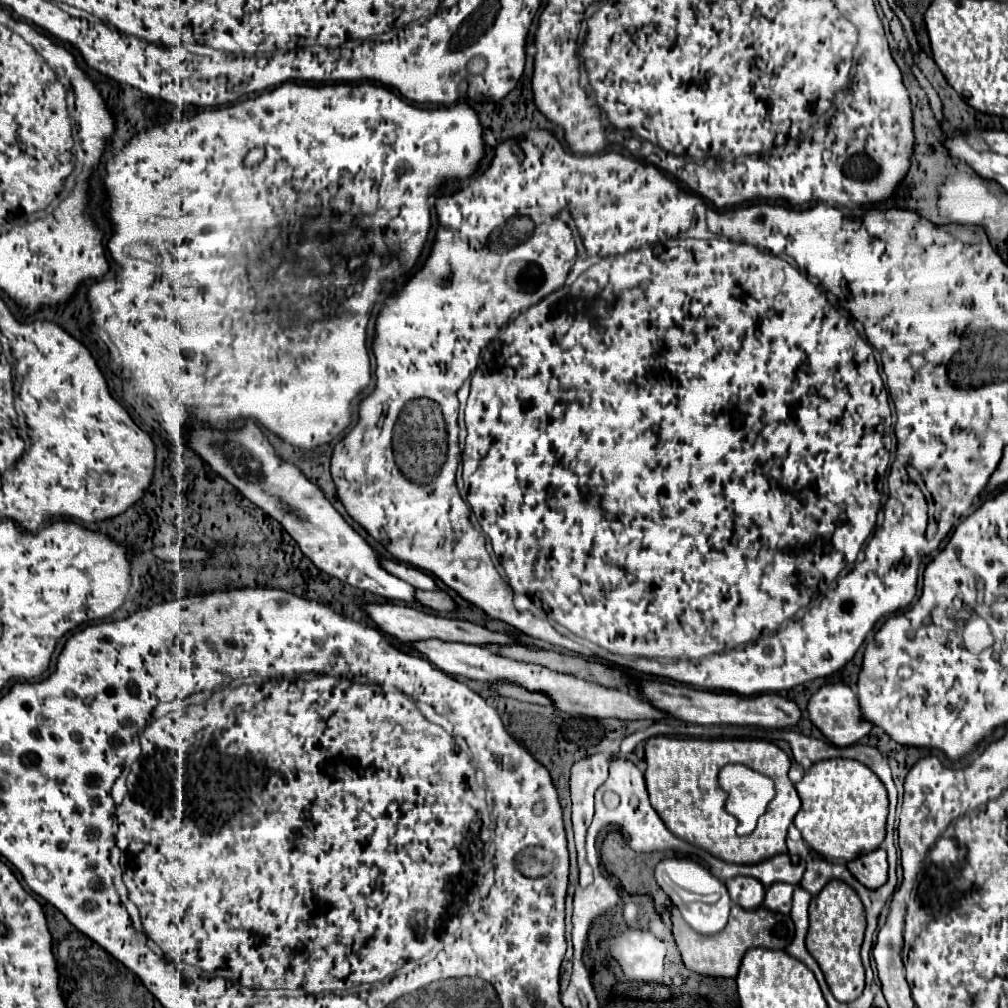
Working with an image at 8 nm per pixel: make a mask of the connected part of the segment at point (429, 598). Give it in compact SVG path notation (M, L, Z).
M417 590L417 600L423 604L423 606L429 606L437 612L453 612L457 610L457 602L447 594L447 592L423 592L423 590Z

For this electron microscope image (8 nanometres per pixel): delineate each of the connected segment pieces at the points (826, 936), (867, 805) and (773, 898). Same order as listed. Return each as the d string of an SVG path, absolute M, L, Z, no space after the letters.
M831 880L809 906L807 950L821 966L825 980L839 1002L853 1002L865 987L865 970L861 964L861 942L865 934L865 908L857 892L841 880Z
M821 760L795 784L801 810L795 816L803 840L827 860L855 860L873 852L885 840L887 822L887 790L883 782L855 760Z
M783 882L773 884L773 886L767 888L767 892L765 892L763 906L765 906L765 908L771 908L771 912L789 914L789 912L791 912L793 890L795 890L795 886L791 886L791 884L783 884Z

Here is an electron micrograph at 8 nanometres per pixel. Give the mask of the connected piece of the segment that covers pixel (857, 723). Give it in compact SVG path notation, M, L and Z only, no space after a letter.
M825 684L821 686L809 700L807 712L811 722L835 744L835 746L851 746L863 736L867 736L873 728L869 720L863 720L857 694L847 684Z

